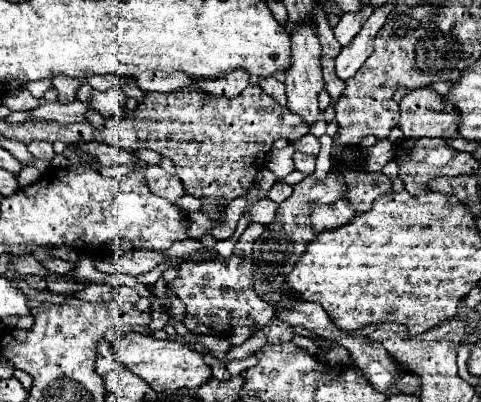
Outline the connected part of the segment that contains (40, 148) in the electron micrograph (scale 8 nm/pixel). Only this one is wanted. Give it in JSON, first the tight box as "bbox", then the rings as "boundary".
{"bbox":[26,142,54,160],"boundary":[[[30,142],[26,144],[28,152],[34,156],[34,158],[42,158],[42,160],[52,160],[54,158],[54,150],[52,150],[52,144],[50,142]]]}

